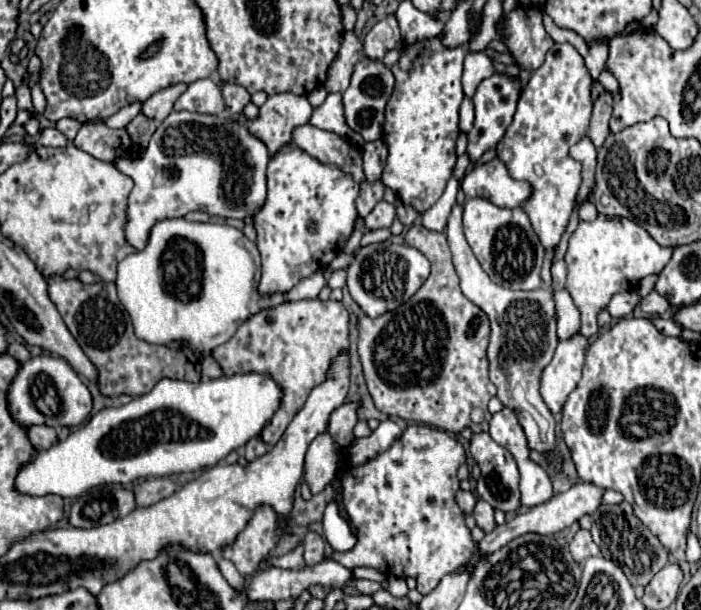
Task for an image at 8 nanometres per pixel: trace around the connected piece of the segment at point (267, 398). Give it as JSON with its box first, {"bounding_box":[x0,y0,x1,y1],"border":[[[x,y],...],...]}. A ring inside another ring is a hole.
{"bounding_box":[14,373,284,497],"border":[[[240,373],[232,377],[218,377],[200,383],[162,379],[150,393],[132,399],[128,405],[98,411],[82,429],[70,433],[64,441],[54,443],[46,451],[38,451],[24,463],[14,479],[14,487],[22,495],[44,497],[80,497],[84,491],[98,485],[128,485],[146,477],[168,477],[176,473],[190,473],[196,469],[214,467],[228,453],[244,447],[252,437],[272,421],[280,409],[284,391],[266,373]],[[190,425],[196,425],[196,437],[188,437]]]}

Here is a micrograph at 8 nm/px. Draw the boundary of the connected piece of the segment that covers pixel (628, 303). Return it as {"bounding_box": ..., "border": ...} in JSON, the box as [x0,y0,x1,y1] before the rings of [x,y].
{"bounding_box":[606,291,640,319],"border":[[[622,291],[610,299],[606,309],[614,319],[620,319],[620,317],[630,315],[634,311],[634,307],[638,305],[638,301],[640,301],[640,297],[634,291]]]}

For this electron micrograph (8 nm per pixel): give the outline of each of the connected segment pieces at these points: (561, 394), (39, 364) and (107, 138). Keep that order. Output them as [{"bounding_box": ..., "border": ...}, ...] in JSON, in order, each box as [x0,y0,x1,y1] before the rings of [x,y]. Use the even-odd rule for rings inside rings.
[{"bounding_box":[540,335,588,415],"border":[[[574,335],[568,341],[560,341],[552,363],[544,369],[540,393],[554,415],[562,411],[568,395],[576,389],[580,381],[586,345],[588,339],[582,335]]]},{"bounding_box":[8,355,92,427],"border":[[[38,355],[20,365],[20,371],[8,389],[8,409],[14,421],[22,427],[56,427],[56,423],[62,427],[72,427],[84,423],[90,417],[92,395],[66,359],[56,355]]]},{"bounding_box":[74,123,134,161],"border":[[[96,123],[82,125],[74,139],[74,145],[102,161],[130,157],[134,153],[134,145],[126,129],[118,131],[118,129],[110,129],[106,125],[96,125]]]}]

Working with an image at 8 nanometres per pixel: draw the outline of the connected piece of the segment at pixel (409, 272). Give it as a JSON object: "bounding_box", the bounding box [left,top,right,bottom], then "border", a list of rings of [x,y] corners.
{"bounding_box":[346,243,430,317],"border":[[[372,243],[366,247],[358,247],[354,251],[354,259],[346,269],[346,287],[352,299],[360,305],[360,309],[370,315],[378,317],[386,311],[394,311],[402,303],[406,303],[428,279],[430,263],[428,259],[408,245],[396,243]]]}

